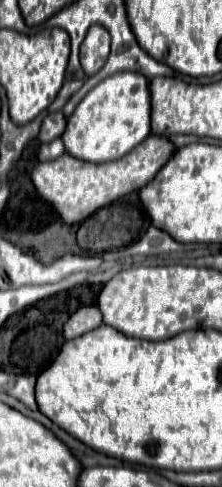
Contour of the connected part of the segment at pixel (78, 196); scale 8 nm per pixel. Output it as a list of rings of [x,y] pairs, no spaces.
[[[150,135],[122,159],[108,161],[108,163],[86,163],[86,161],[74,159],[72,155],[64,153],[62,157],[54,161],[38,163],[30,177],[32,177],[36,191],[48,203],[54,205],[54,209],[60,213],[60,217],[68,225],[74,225],[74,223],[82,223],[84,219],[88,219],[94,211],[102,209],[104,205],[110,205],[112,201],[148,185],[156,177],[156,173],[168,163],[174,151],[176,147],[168,137]]]

